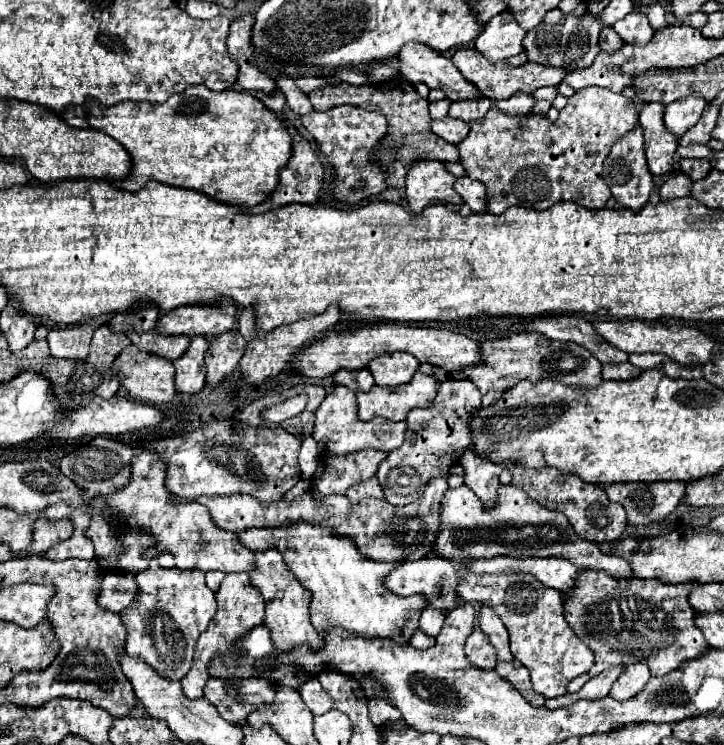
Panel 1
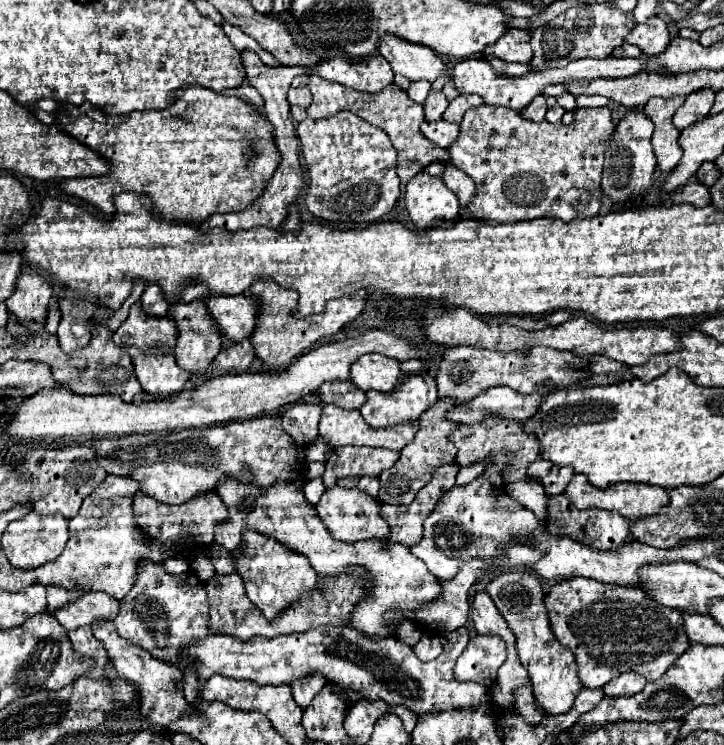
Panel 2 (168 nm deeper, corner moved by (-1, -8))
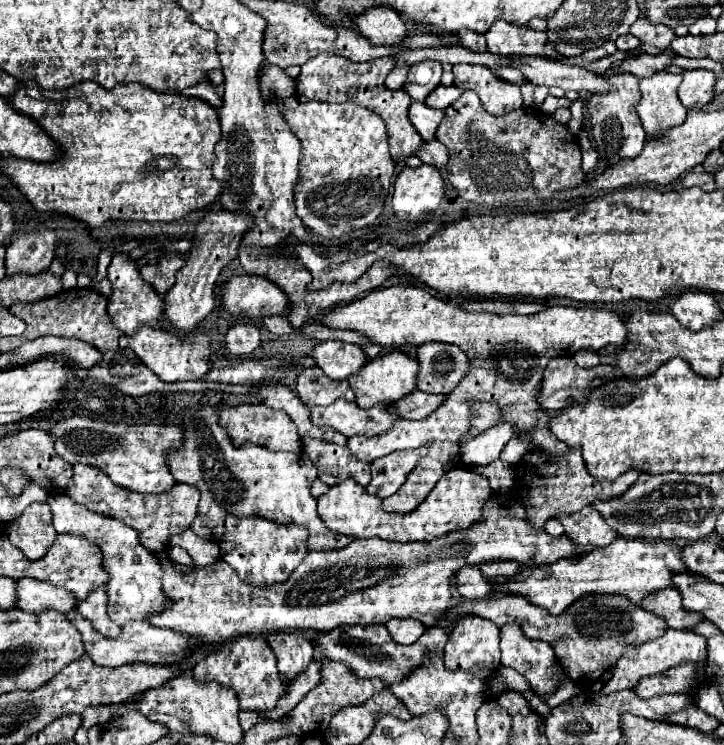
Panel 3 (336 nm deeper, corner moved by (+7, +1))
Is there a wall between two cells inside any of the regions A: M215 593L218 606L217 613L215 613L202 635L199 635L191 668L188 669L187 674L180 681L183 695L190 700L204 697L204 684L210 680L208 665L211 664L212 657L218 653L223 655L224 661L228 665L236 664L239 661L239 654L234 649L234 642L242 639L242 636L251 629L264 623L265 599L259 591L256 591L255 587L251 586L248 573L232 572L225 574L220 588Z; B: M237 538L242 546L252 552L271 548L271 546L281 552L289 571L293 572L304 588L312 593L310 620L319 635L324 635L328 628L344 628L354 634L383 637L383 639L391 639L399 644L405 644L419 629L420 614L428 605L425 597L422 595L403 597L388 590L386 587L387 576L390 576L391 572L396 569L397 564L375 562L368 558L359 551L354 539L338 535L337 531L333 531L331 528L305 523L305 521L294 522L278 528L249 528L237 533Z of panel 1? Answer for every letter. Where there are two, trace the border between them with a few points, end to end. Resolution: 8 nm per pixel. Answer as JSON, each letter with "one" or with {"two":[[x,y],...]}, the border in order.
{"A":"one","B":"one"}

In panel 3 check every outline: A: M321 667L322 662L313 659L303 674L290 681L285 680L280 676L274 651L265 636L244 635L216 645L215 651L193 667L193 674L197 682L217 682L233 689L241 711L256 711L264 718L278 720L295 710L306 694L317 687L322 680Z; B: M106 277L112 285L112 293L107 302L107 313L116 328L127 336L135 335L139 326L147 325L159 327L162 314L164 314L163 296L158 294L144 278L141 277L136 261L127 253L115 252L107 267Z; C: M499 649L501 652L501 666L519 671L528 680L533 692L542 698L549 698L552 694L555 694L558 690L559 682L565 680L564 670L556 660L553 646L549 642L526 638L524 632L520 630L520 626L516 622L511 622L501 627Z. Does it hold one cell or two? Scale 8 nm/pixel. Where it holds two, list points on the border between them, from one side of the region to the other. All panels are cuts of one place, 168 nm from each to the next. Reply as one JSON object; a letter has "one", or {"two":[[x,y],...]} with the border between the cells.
{"A":{"two":[[285,680],[286,689],[275,704],[270,709],[256,711]]},"B":"one","C":"one"}

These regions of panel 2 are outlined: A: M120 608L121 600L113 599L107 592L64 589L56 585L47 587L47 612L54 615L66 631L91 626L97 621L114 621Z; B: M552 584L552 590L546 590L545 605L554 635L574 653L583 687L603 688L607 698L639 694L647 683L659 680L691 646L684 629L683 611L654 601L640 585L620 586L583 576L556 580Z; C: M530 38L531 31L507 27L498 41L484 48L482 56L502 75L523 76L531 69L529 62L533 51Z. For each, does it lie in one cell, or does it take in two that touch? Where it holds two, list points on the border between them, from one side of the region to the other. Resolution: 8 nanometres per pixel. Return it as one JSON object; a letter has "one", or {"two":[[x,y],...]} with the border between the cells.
{"A":{"two":[[86,591],[84,595],[73,599],[52,614]]},"B":{"two":[[647,682],[639,673],[629,671],[617,675],[602,687]]},"C":{"two":[[486,57],[495,56],[505,61],[528,63]]}}

